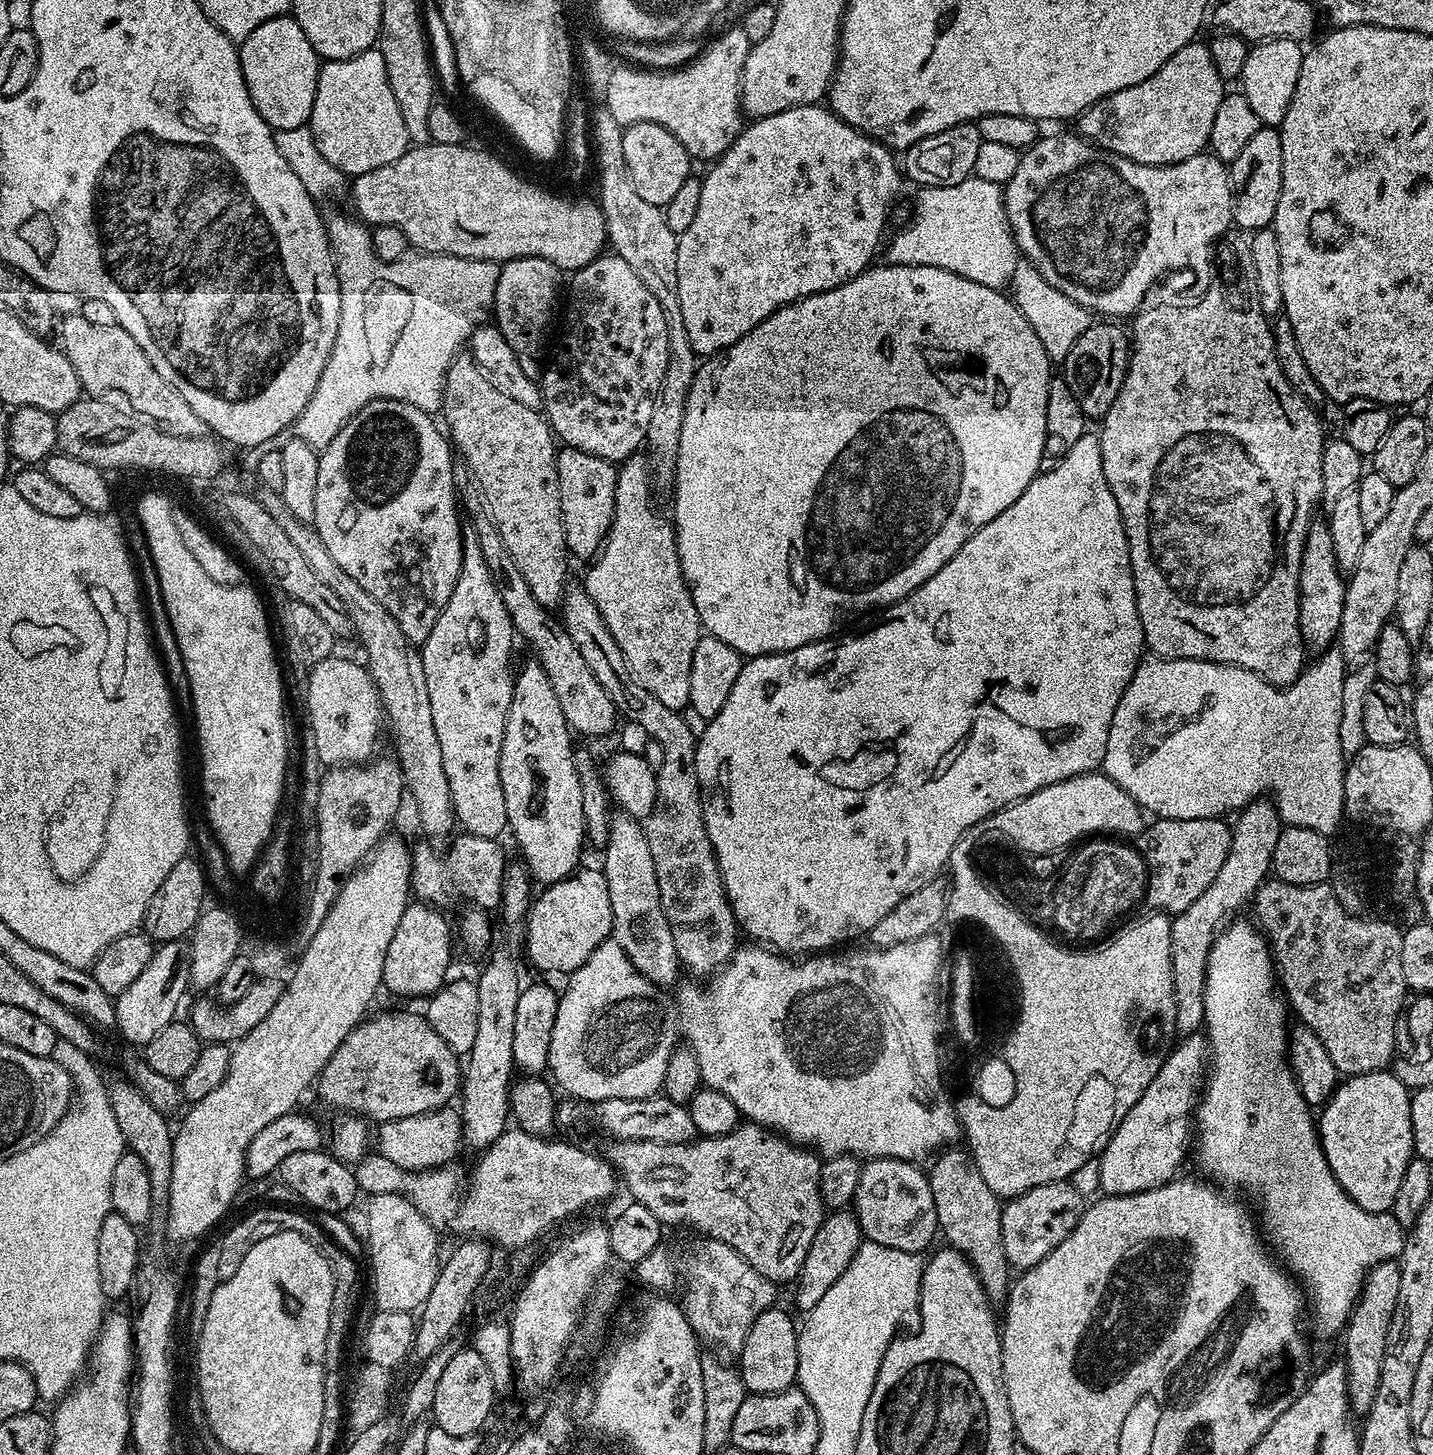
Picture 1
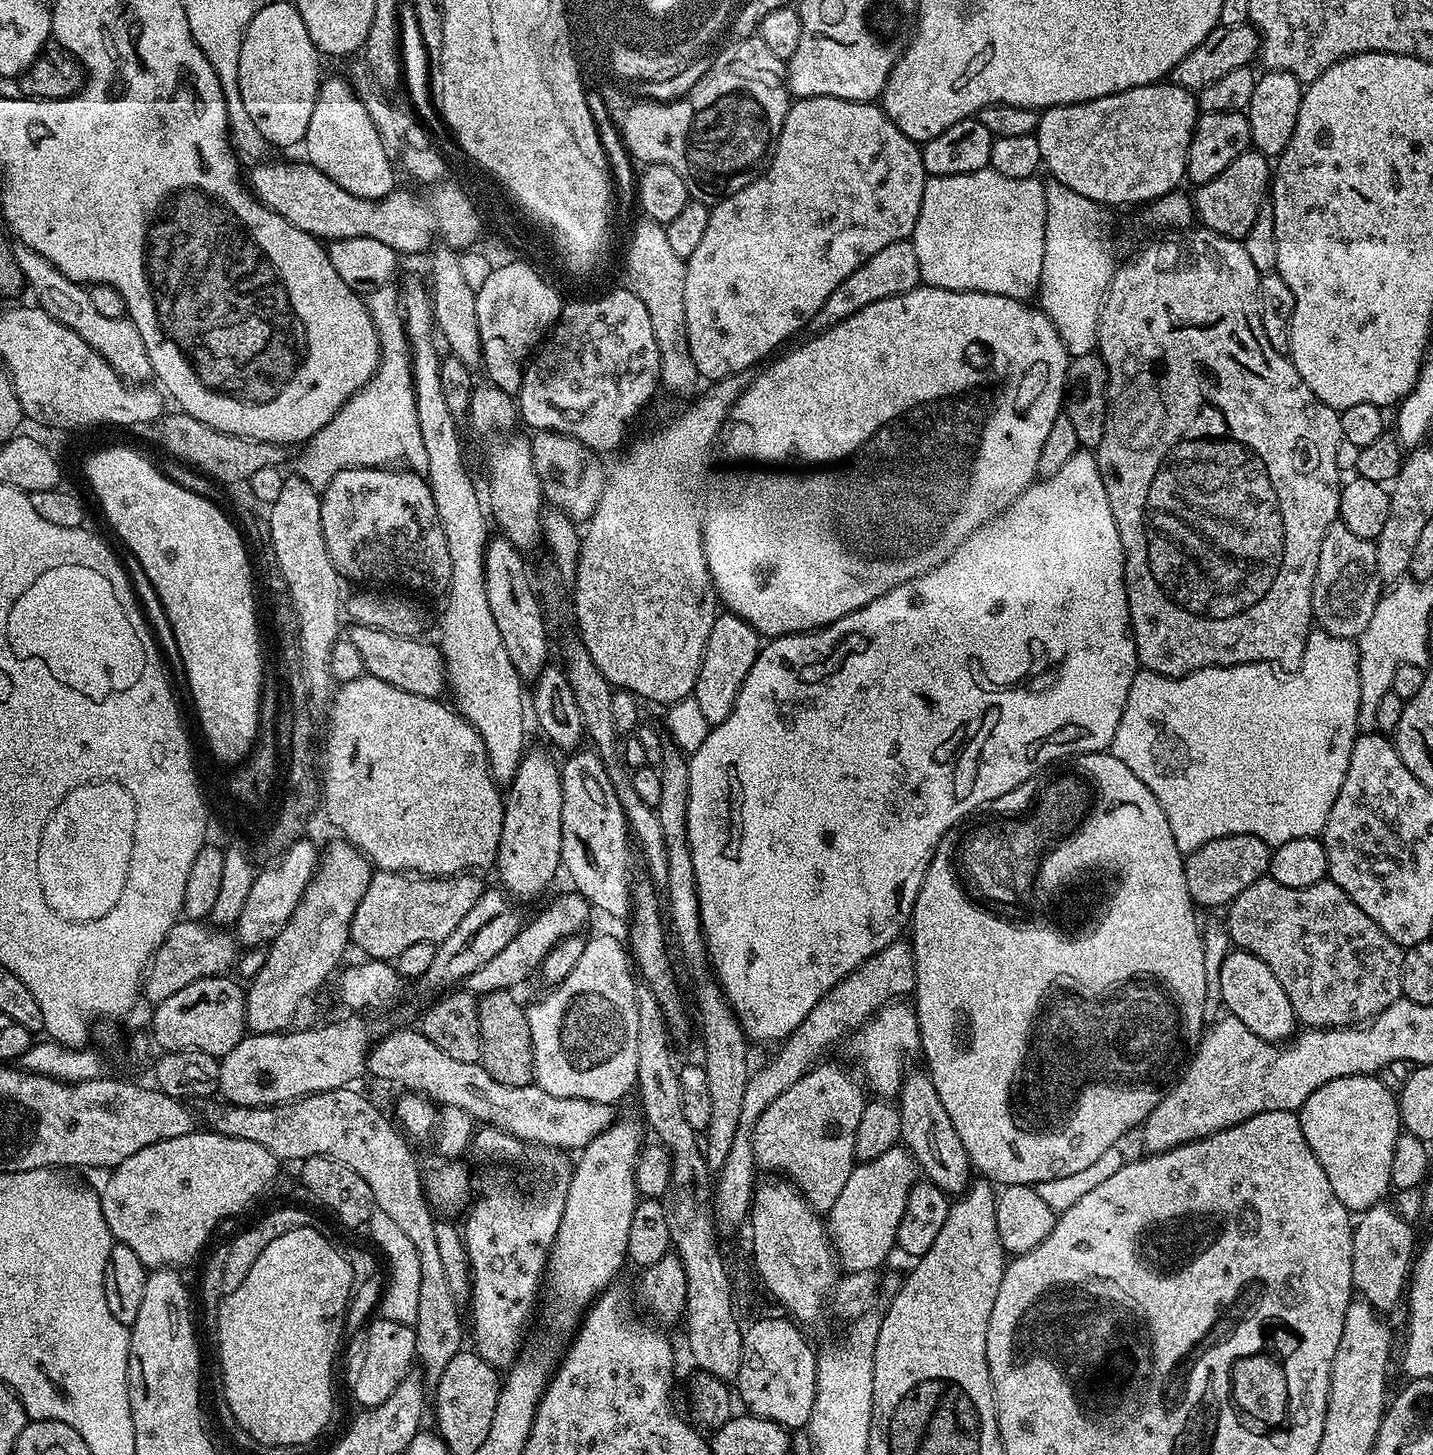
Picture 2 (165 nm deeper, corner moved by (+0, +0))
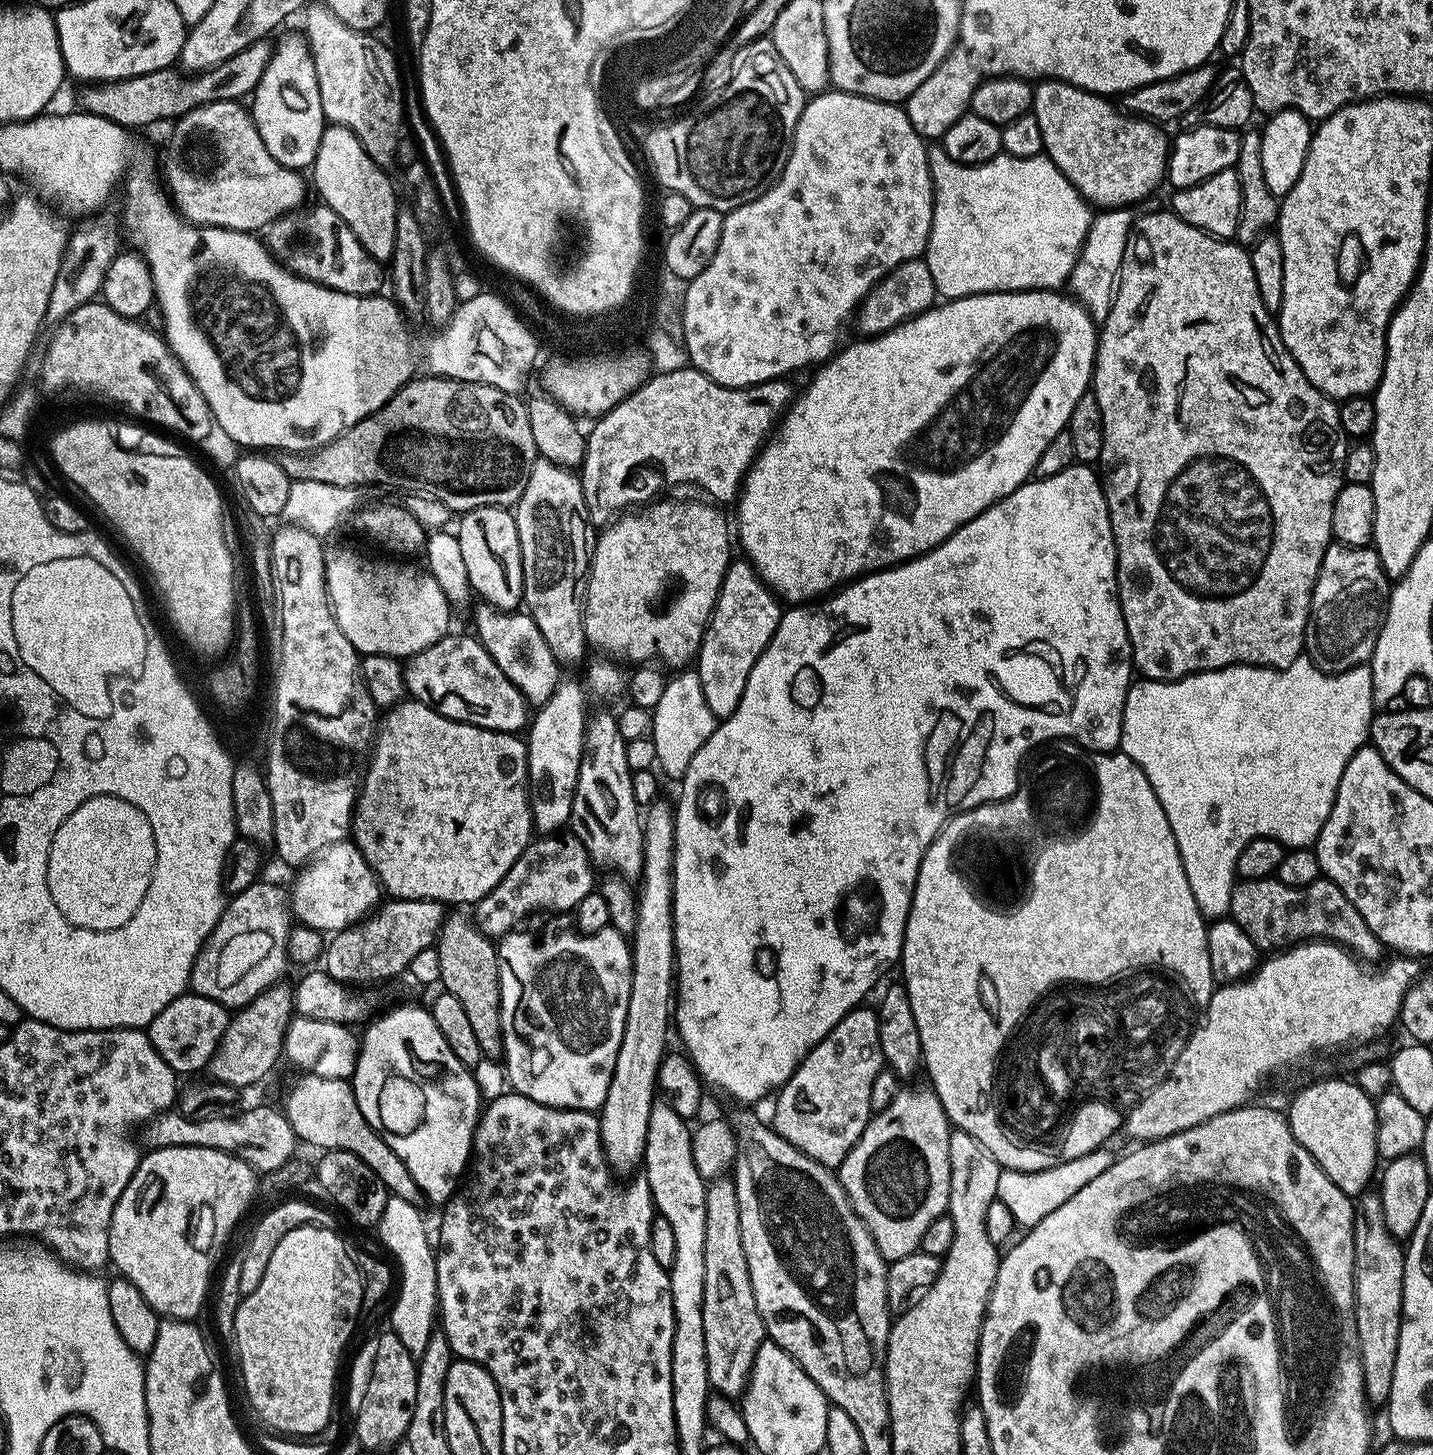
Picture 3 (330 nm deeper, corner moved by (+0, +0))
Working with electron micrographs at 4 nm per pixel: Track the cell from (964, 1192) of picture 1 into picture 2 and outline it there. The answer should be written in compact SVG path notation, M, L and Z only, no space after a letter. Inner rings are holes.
M909 1071L905 1075L900 1083L898 1107L903 1147L911 1152L917 1169L928 1175L925 1176L927 1183L938 1186L946 1194L963 1193L970 1183L968 1172L971 1173L973 1167L966 1146L962 1146L962 1138L958 1138L958 1130L954 1130L954 1122L950 1122L950 1114L946 1114L946 1106L942 1106L942 1098L938 1098L938 1090L934 1090L934 1082L927 1071Z

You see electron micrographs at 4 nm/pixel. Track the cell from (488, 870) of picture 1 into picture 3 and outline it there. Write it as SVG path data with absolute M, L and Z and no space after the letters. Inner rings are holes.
M392 898L387 902L381 903L359 924L342 929L327 941L322 968L330 979L345 986L360 986L356 984L380 984L391 976L403 977L414 957L435 945L444 924L445 905L437 900Z

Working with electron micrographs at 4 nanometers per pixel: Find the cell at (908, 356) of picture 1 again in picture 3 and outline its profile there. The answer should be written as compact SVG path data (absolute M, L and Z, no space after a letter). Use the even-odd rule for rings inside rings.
M1063 291L983 292L982 294L974 294L973 296L958 298L957 300L944 300L928 308L922 314L915 316L914 319L907 320L898 325L894 330L884 332L881 336L857 339L857 344L852 344L849 348L844 350L842 348L840 351L837 351L831 360L824 361L823 364L815 369L816 377L805 386L804 393L801 396L799 393L793 399L792 407L784 413L774 438L769 439L765 443L760 455L752 463L751 468L748 469L748 475L744 478L744 486L740 489L738 497L740 509L737 510L736 516L740 519L738 544L739 547L740 544L744 547L745 553L743 552L743 555L746 557L748 563L755 568L761 580L776 593L781 601L787 602L789 600L787 602L789 605L803 606L809 602L819 601L821 598L843 588L845 584L850 584L853 580L859 580L861 576L868 575L869 572L879 572L882 568L895 568L898 564L905 564L907 560L913 560L916 556L921 556L930 550L934 550L939 544L946 542L946 538L950 538L950 534L954 534L962 526L966 526L966 522L978 518L978 514L982 514L990 506L994 506L1002 498L1014 494L1014 490L1018 490L1024 484L1028 483L1038 466L1038 458L1042 458L1046 446L1050 446L1050 442L1054 442L1054 438L1058 438L1058 434L1067 429L1070 422L1070 414L1074 414L1074 406L1078 403L1078 398L1082 398L1082 394L1090 391L1092 370L1096 366L1097 339L1097 321L1092 319L1092 315L1081 306L1079 300L1065 294Z

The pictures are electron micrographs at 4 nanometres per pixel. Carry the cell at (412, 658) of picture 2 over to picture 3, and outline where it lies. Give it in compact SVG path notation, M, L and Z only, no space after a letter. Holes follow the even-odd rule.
M449 634L434 642L434 646L426 646L426 650L407 657L404 687L411 699L430 706L438 714L482 729L516 734L530 720L530 705L518 686L498 668L498 663L472 634Z

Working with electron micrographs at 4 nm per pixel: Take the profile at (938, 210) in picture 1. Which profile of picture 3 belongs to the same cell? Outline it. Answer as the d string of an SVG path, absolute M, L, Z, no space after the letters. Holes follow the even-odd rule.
M932 146L928 149L928 165L936 193L930 238L922 259L930 266L937 297L957 300L983 292L1060 290L1067 285L1094 212L1049 156L1014 158L1001 154L990 162L959 164L948 157L944 147Z

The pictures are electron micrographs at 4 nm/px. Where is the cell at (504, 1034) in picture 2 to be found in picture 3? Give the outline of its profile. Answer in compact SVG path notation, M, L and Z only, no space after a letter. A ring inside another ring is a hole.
M452 910L444 917L440 935L434 945L442 969L440 984L443 991L454 994L466 1009L468 1021L478 1037L485 1057L499 1061L504 1054L502 1018L500 1017L500 963L496 957L497 945L476 925L475 919L464 910Z

